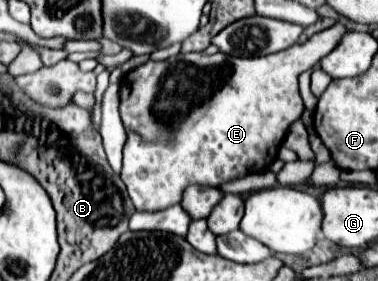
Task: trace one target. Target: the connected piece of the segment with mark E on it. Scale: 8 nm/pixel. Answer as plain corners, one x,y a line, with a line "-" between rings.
336,23
310,37
302,45
292,45
280,53
264,57
232,57
178,53
166,61
148,61
130,71
120,85
120,115
126,129
122,181
138,211
160,211
180,203
184,187
200,183
216,187
220,183
240,179
254,171
264,171
278,157
280,143
288,127
300,119
304,111
298,93
298,75
312,69
328,55
346,33
344,25

